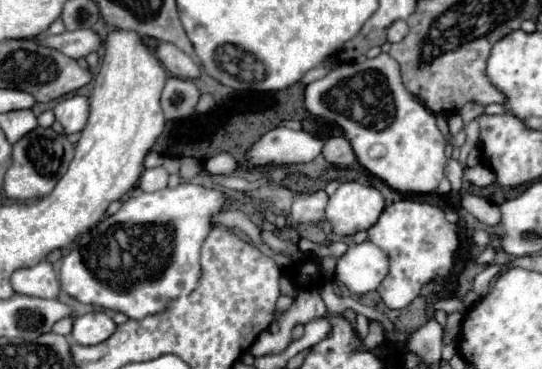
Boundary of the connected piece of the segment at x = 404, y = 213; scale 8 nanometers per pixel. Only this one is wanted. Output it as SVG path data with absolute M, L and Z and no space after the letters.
M401 199L385 207L379 221L367 231L369 241L389 253L389 273L379 285L379 295L389 309L407 307L419 293L425 283L431 279L443 279L453 267L453 257L459 247L457 227L445 219L445 213L439 207L417 203L411 199Z

